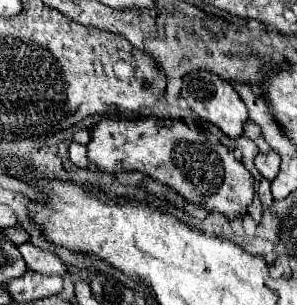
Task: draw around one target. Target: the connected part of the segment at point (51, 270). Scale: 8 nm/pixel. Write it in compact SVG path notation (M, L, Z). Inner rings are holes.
M26 242L26 244L20 244L18 246L22 258L26 260L28 268L30 270L36 270L36 272L42 272L46 276L64 276L66 274L66 264L52 252L48 250L42 250L42 248L36 248L34 244Z

